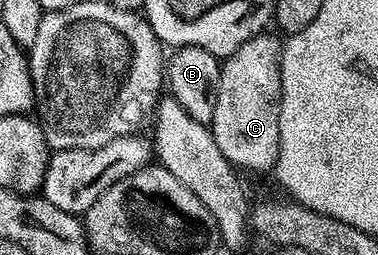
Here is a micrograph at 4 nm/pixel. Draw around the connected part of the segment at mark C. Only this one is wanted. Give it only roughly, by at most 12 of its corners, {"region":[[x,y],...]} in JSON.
{"region":[[281,41],[223,57],[214,140],[237,169],[280,157]]}

